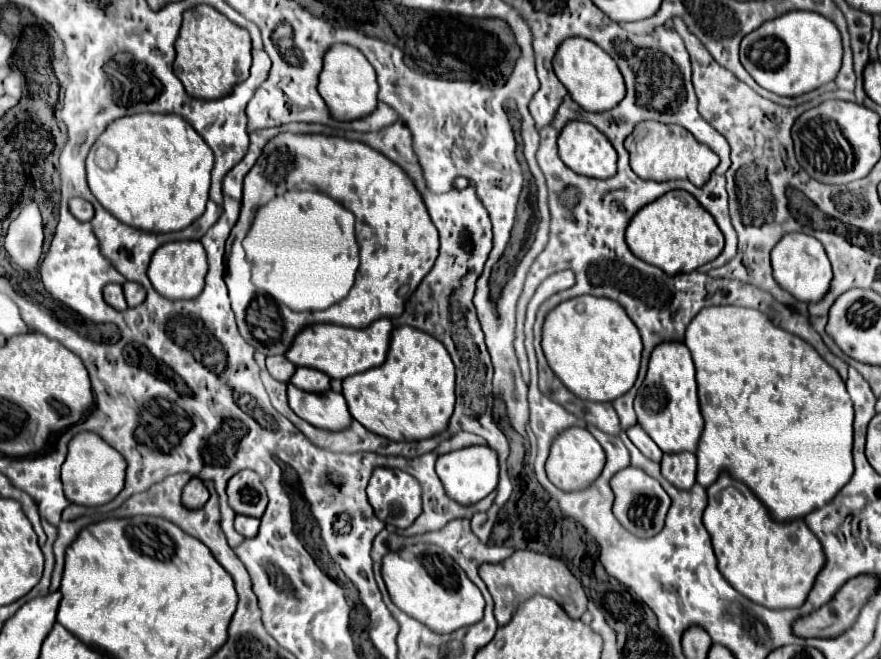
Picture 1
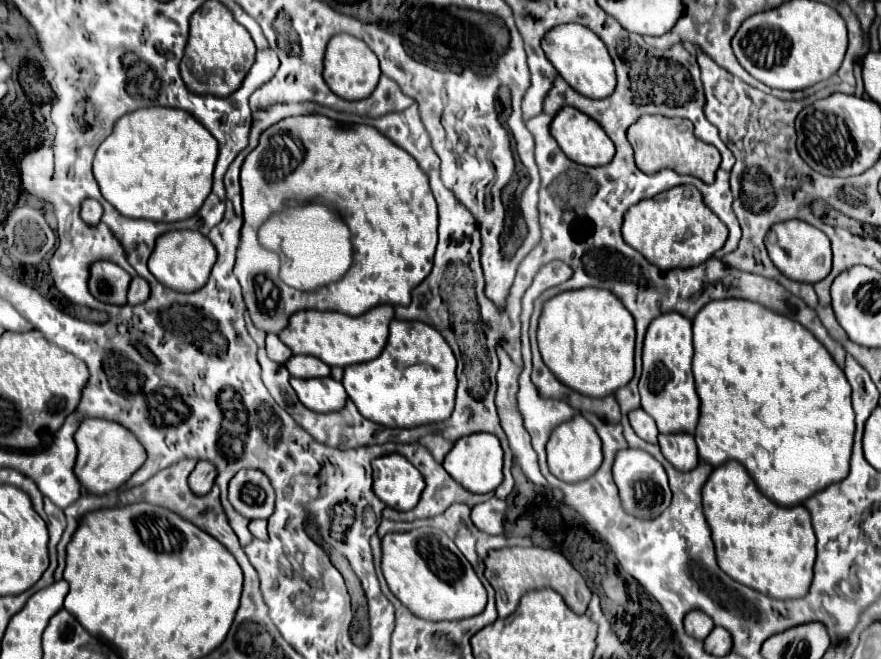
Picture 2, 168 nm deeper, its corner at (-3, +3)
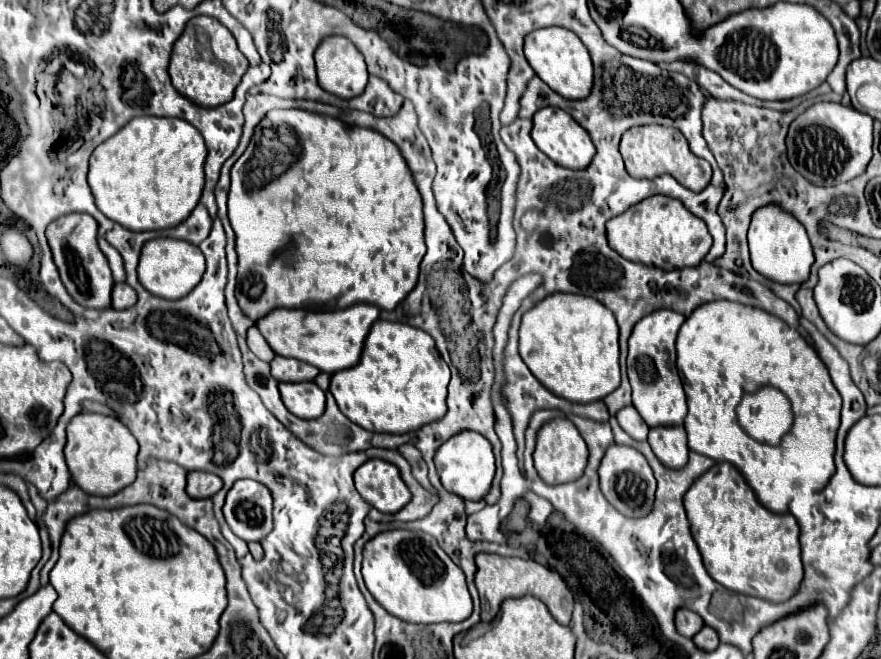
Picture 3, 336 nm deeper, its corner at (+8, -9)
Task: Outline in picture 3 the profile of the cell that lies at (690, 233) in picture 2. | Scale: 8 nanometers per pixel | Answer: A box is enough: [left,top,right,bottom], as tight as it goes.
[607,195,711,271]

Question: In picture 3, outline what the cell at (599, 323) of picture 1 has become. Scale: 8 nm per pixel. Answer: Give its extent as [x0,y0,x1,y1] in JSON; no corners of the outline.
[519,293,619,403]

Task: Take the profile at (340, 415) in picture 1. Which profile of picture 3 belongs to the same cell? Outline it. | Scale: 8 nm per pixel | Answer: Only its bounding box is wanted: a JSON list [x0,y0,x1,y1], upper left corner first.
[281,383,325,419]

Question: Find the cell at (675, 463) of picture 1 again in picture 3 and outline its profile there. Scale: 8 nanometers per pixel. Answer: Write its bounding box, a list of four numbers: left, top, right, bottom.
[649,427,689,467]

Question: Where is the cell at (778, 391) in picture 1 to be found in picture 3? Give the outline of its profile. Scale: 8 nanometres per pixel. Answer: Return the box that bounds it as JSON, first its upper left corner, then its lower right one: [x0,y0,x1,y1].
[676,303,841,513]

